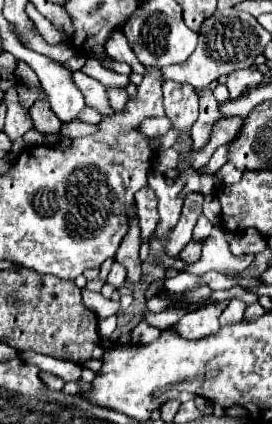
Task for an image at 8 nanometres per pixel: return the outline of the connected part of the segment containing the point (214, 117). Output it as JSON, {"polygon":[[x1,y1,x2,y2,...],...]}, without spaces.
{"polygon":[[204,87,200,93,202,93,202,97,200,97,200,117,192,125,192,129,210,129,210,125,220,119,218,101,214,99,210,87]]}

